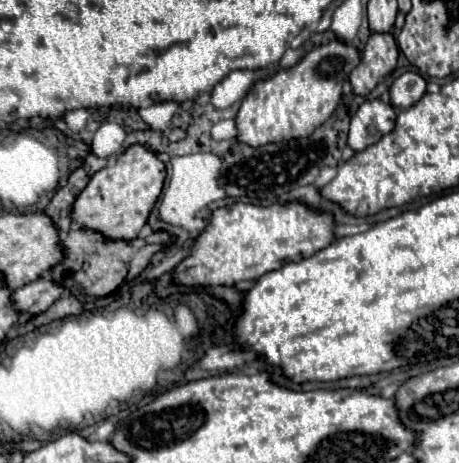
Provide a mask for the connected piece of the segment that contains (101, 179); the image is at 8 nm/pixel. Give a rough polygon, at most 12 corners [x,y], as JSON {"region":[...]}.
{"region":[[142,144],[98,170],[72,220],[134,240],[160,198],[166,164]]}

